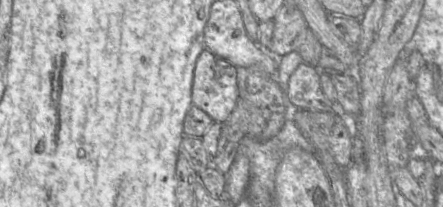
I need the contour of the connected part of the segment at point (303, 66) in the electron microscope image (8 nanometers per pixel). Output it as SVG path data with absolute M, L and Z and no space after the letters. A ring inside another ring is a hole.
M302 62L291 74L285 94L289 103L309 111L340 111L336 102L327 99L320 86L320 69Z

